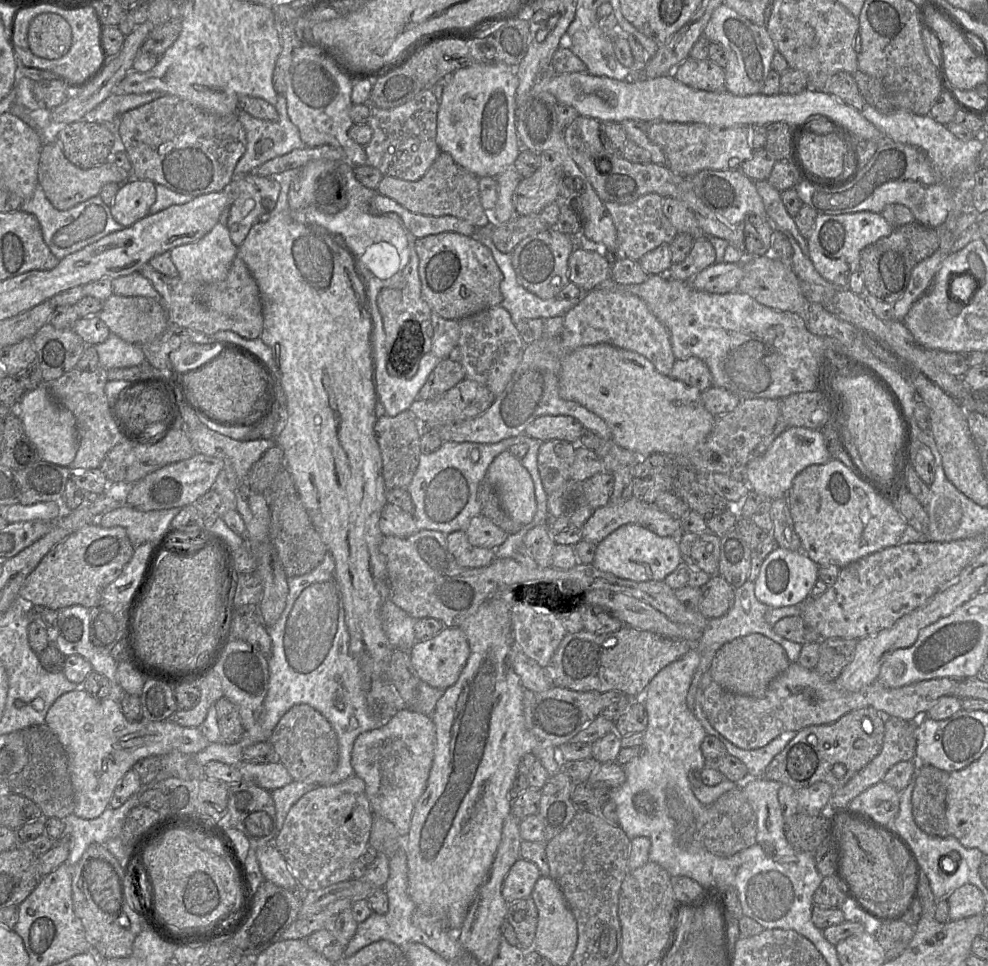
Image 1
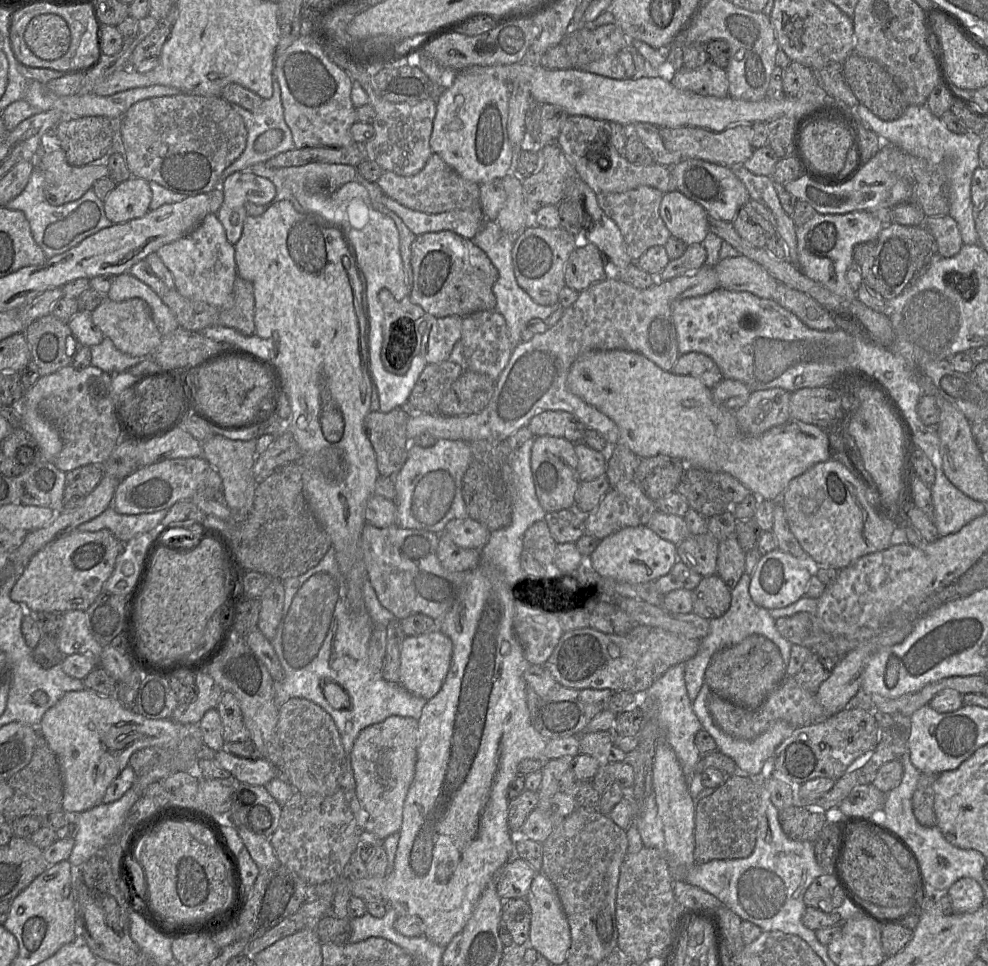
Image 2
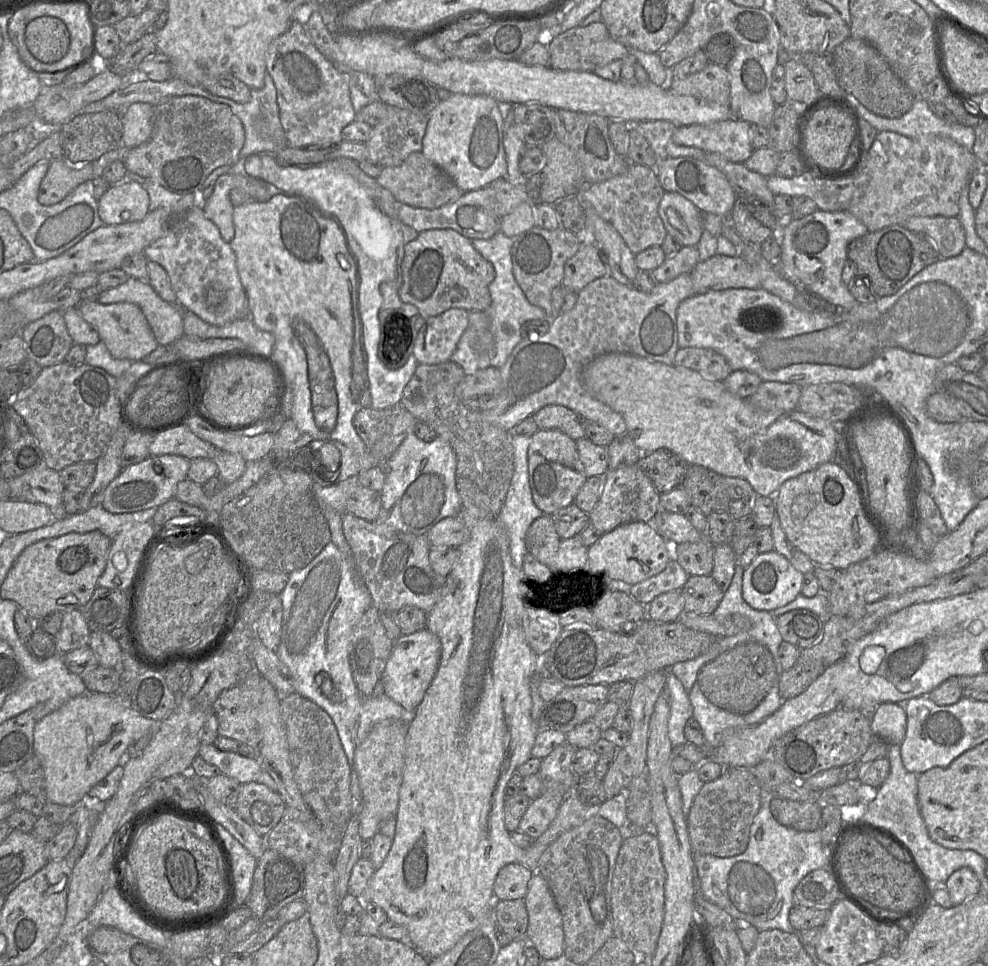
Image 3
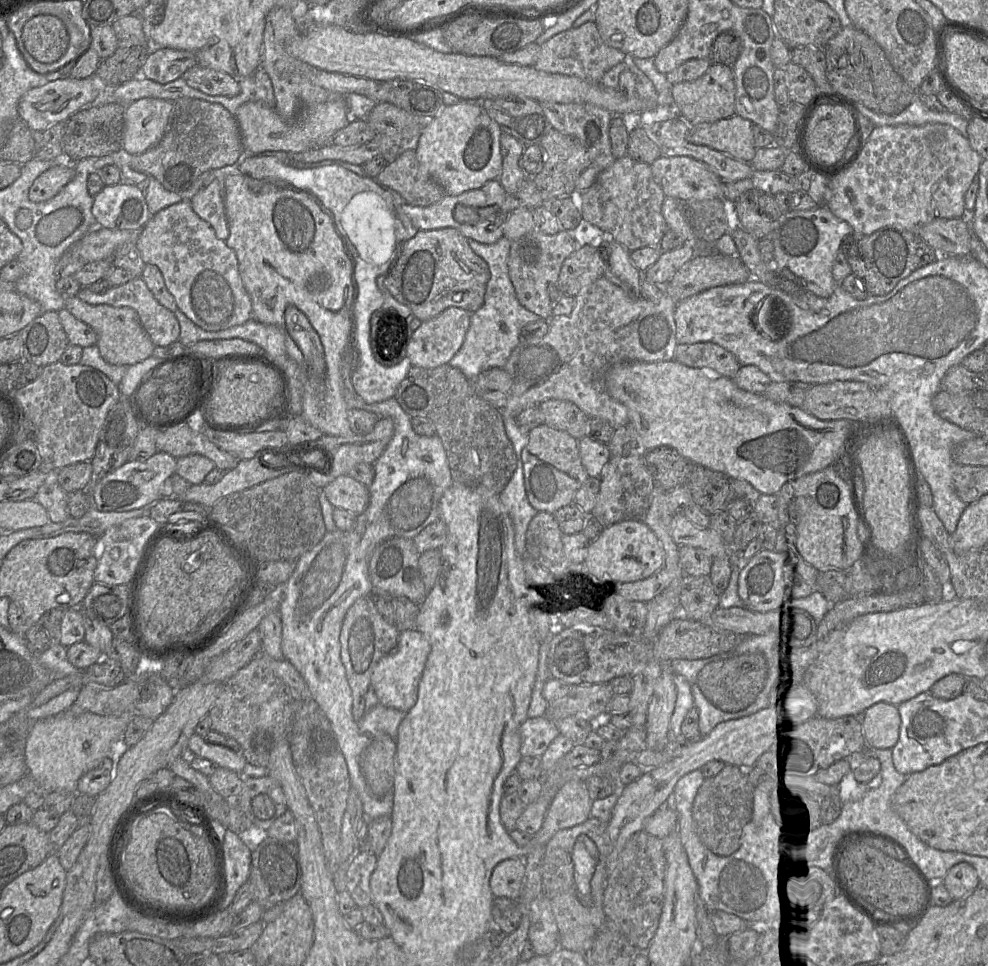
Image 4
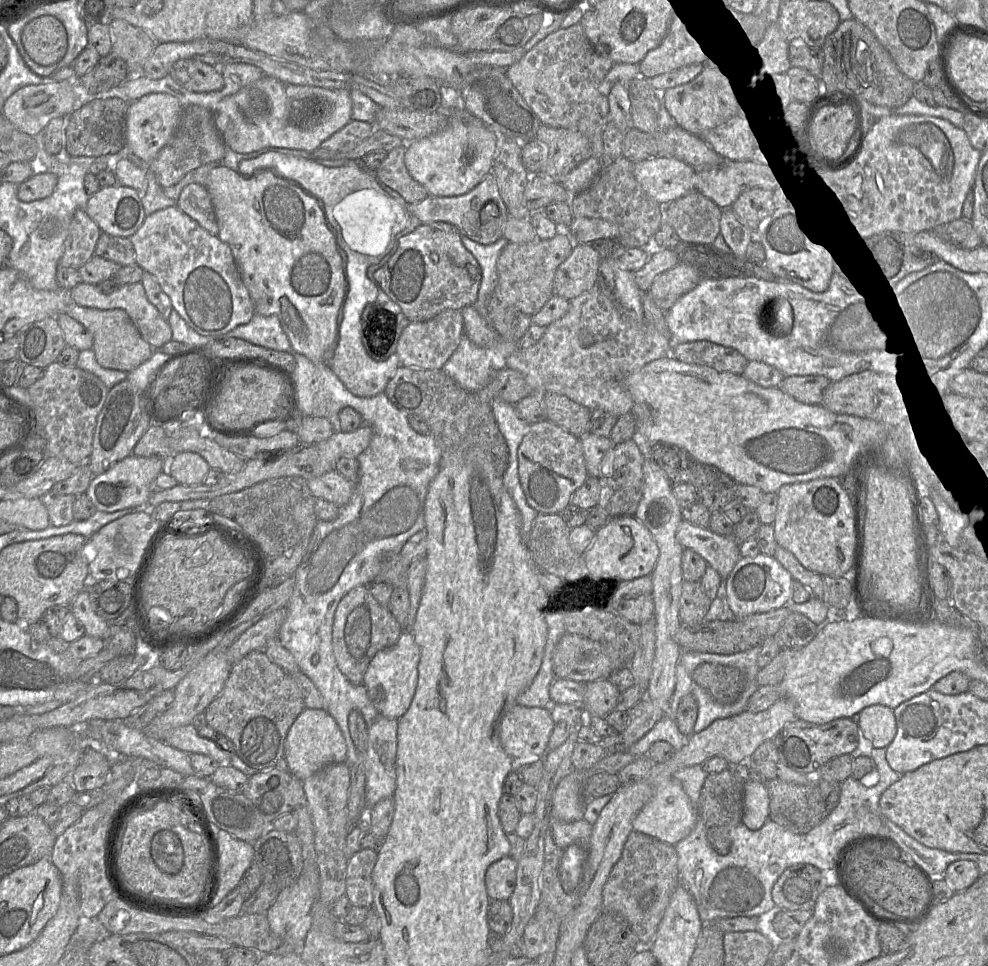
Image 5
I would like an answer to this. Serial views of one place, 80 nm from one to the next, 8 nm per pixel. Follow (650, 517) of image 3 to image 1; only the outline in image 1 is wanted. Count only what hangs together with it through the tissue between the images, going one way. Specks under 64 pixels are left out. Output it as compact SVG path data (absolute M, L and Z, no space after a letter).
M632 497L616 504L609 501L605 506L594 509L590 518L583 525L583 540L594 544L600 543L609 534L626 524L640 524L641 516L648 504Z

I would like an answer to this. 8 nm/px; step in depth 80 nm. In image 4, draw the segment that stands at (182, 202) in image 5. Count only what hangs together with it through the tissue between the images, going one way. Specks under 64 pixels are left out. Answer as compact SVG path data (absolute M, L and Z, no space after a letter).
M214 179L210 185L198 191L189 201L194 212L208 222L214 229L216 237L223 241L230 233L225 215L224 196L223 181Z

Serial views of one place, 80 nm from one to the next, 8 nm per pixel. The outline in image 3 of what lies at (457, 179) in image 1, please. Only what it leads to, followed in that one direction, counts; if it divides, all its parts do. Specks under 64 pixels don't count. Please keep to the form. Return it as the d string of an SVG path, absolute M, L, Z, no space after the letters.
M421 152L411 153L400 165L384 167L376 180L392 193L396 201L416 208L439 208L455 202L465 193L446 172Z

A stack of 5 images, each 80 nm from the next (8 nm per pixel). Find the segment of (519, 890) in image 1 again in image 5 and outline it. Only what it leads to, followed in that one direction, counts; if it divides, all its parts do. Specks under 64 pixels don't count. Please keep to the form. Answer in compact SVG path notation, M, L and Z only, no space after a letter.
M510 856L492 863L485 873L490 900L509 900L516 886L518 863Z

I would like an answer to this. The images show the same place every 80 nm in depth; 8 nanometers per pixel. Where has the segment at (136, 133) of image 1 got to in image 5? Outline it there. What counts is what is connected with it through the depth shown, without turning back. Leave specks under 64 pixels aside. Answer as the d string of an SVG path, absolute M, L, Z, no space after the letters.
M198 105L183 108L177 128L170 141L147 164L163 188L178 183L188 172L209 163L221 163L226 145L214 122L214 113Z

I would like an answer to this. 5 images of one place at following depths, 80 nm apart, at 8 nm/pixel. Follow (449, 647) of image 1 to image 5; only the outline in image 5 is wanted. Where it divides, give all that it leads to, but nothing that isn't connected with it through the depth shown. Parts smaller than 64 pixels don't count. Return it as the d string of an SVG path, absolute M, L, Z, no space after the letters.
M403 630L398 641L389 648L379 651L369 663L363 685L378 711L386 718L399 719L409 709L418 682L418 664L421 651L410 630Z

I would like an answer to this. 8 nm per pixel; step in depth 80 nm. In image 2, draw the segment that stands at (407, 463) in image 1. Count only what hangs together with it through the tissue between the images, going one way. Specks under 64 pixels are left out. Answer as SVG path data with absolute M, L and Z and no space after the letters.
M395 408L387 413L370 411L365 417L364 428L375 451L377 467L381 476L394 478L407 460L411 445L406 431L409 417L403 408Z

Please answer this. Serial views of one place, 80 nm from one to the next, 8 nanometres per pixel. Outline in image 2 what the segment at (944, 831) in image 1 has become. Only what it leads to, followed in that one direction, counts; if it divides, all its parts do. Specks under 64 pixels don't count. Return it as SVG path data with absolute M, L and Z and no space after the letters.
M920 773L920 778L912 798L913 812L917 821L925 827L936 826L933 785L939 774Z

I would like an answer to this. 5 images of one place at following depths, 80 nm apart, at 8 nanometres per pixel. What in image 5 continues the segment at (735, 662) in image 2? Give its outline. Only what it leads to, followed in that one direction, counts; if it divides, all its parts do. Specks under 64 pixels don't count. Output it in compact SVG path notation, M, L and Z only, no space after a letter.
M755 657L751 675L747 675L747 669L737 665L702 663L692 673L693 684L705 690L720 705L734 704L738 709L745 709L750 697L759 688L757 659Z

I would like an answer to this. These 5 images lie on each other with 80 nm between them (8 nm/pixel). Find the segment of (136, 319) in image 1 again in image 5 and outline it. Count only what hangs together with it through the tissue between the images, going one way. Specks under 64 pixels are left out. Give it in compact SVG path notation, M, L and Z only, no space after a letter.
M71 302L64 310L93 335L93 351L97 362L104 368L131 372L150 359L155 349L140 335L138 329L122 309L100 310Z

